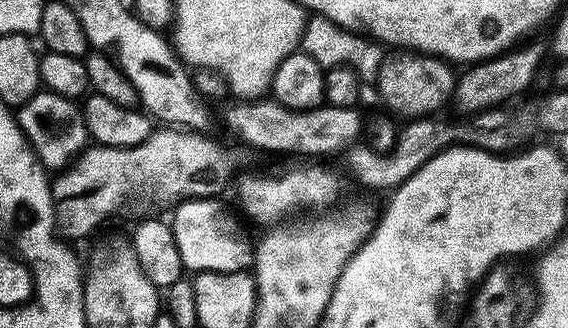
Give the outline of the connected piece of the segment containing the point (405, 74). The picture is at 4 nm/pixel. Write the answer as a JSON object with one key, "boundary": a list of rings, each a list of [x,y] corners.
{"boundary":[[[389,52],[382,57],[375,79],[377,94],[390,115],[401,120],[433,116],[446,101],[450,101],[455,85],[455,74],[442,59],[420,52]]]}

